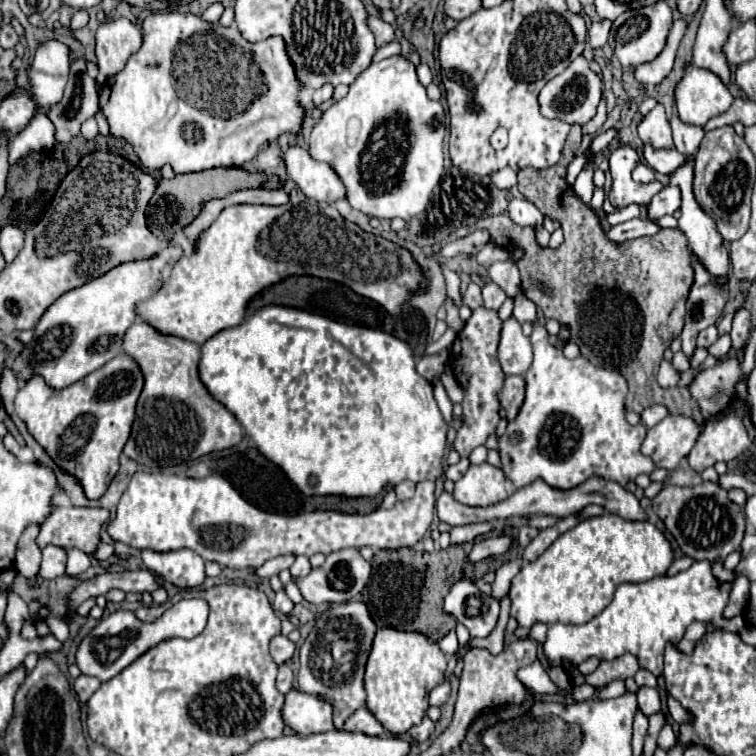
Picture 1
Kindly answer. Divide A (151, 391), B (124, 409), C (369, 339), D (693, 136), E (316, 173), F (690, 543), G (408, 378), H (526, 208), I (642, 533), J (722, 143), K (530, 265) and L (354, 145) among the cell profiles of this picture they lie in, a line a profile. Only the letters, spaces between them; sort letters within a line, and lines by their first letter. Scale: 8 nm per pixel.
A
B
C G
D
E
F
H
I
J
K
L

